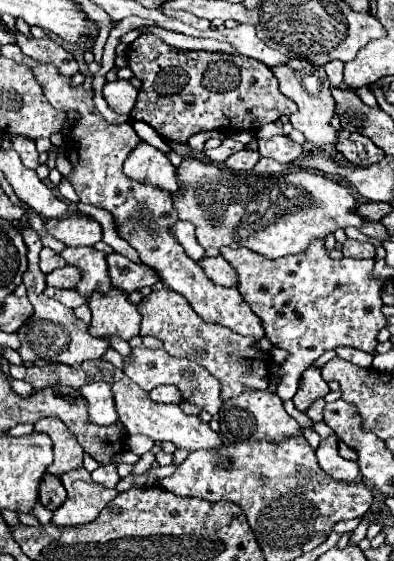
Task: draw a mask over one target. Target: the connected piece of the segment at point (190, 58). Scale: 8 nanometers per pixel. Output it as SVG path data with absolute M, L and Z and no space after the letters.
M140 35L128 47L128 59L130 69L142 81L130 117L148 123L158 135L178 143L186 143L198 131L212 129L254 133L262 125L278 121L280 115L292 115L296 111L296 105L280 93L272 71L256 59L228 53L180 51L156 35Z

